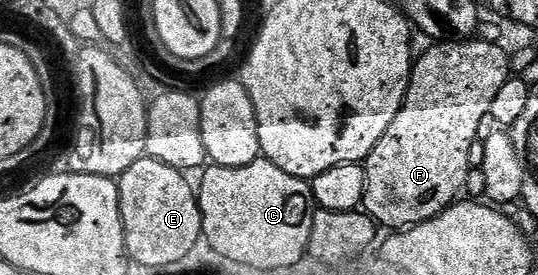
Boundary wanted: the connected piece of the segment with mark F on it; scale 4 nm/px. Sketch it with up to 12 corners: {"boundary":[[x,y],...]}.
{"boundary":[[511,56],[416,57],[363,162],[364,211],[404,230],[462,195]]}

